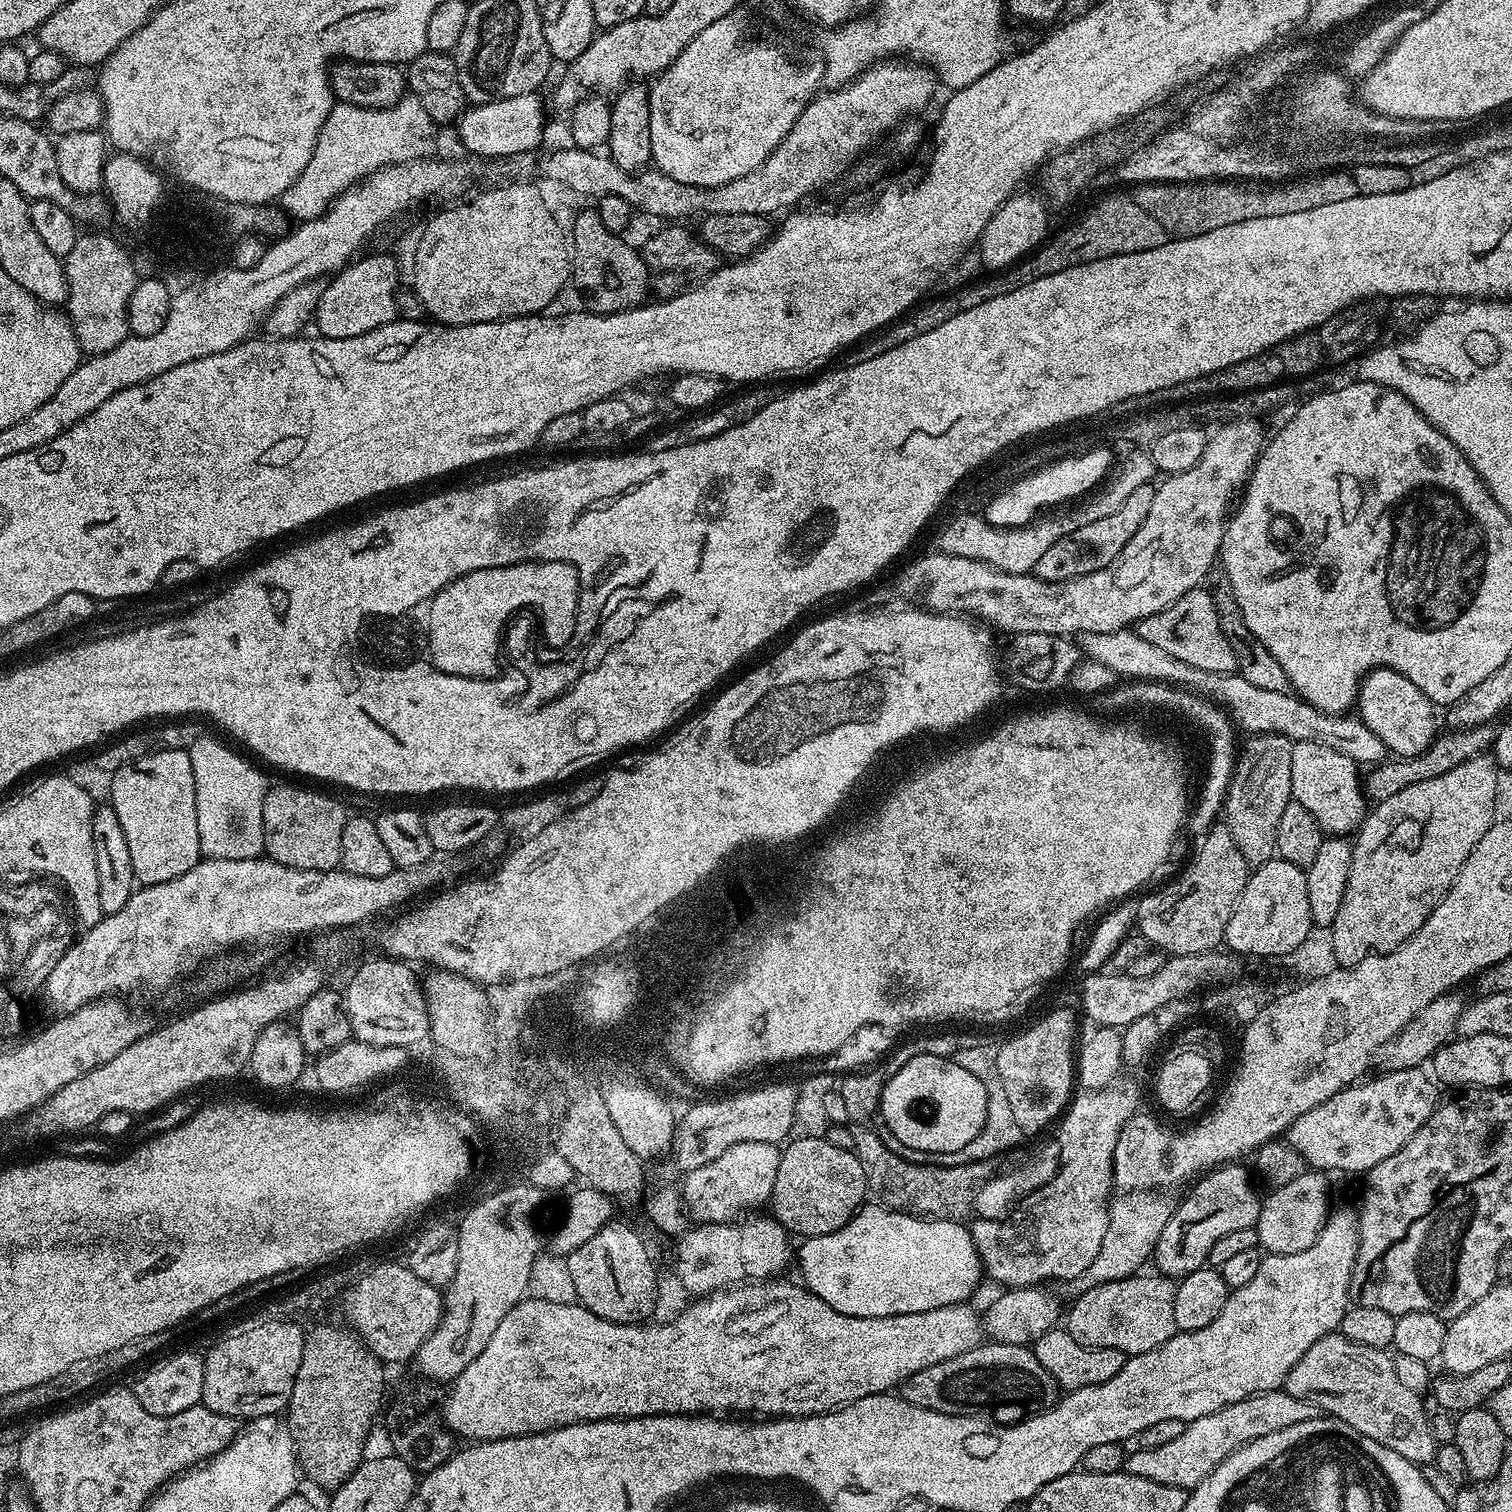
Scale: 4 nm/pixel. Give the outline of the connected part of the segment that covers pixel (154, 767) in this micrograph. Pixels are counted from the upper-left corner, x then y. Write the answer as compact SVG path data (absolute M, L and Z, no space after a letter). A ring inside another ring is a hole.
M185 749L151 752L149 756L144 756L141 760L122 766L117 772L111 773L110 780L112 780L110 806L114 810L114 814L118 814L118 822L122 826L122 834L126 834L126 846L130 846L130 862L136 875L137 885L147 886L158 882L170 882L170 878L178 878L182 874L186 874L202 859L200 839L198 838L198 806L196 805L196 795L194 794L194 766L190 766L190 758Z

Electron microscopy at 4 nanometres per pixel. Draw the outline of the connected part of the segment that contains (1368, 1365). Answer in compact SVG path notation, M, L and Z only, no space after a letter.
M1339 1331L1331 1332L1328 1336L1318 1338L1302 1358L1290 1370L1283 1391L1289 1392L1294 1398L1302 1398L1313 1404L1321 1413L1333 1416L1335 1420L1346 1422L1346 1426L1354 1426L1358 1434L1366 1434L1366 1438L1374 1438L1374 1442L1382 1442L1394 1454L1402 1454L1410 1462L1421 1466L1431 1465L1436 1459L1438 1447L1429 1413L1424 1413L1421 1397L1402 1382L1398 1382L1398 1374L1392 1365L1392 1356L1383 1348L1358 1346L1358 1342L1350 1342L1350 1338L1341 1336Z

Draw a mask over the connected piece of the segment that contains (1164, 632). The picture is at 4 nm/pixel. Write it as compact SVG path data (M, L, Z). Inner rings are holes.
M1201 586L1182 594L1178 602L1166 606L1158 614L1150 614L1150 618L1141 620L1134 631L1146 638L1146 642L1154 642L1166 654L1186 662L1189 666L1198 666L1198 670L1211 672L1236 672L1236 659L1230 650L1230 642L1226 642L1226 634L1222 634L1222 626L1218 622L1218 610L1212 601L1211 591Z

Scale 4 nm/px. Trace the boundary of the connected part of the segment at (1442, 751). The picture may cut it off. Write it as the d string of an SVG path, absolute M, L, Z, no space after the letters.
M1479 724L1476 728L1450 730L1437 735L1432 744L1420 756L1396 758L1373 767L1366 776L1366 792L1373 801L1379 802L1390 798L1390 794L1398 794L1398 790L1406 790L1406 786L1414 786L1414 782L1426 782L1426 778L1438 778L1438 774L1446 774L1446 770L1454 770L1454 766L1462 766L1475 756L1483 756L1491 749L1492 740L1496 737L1496 728L1492 724Z

